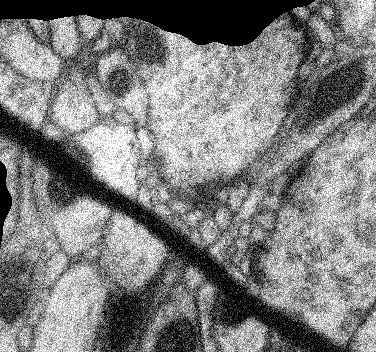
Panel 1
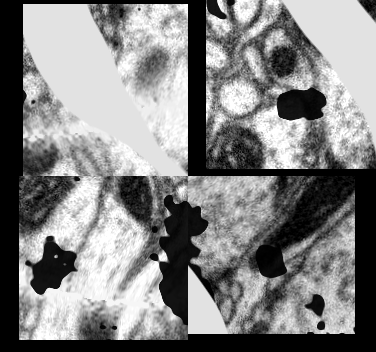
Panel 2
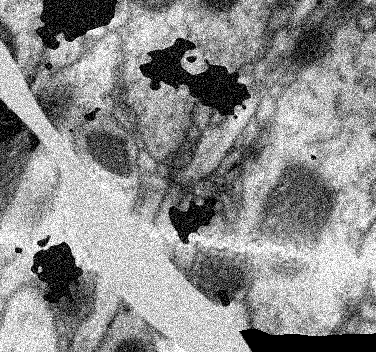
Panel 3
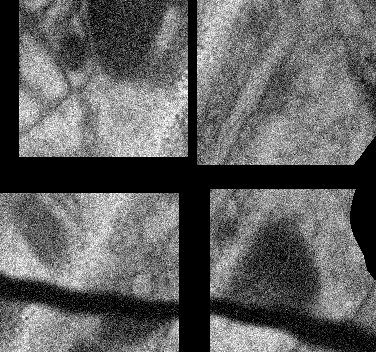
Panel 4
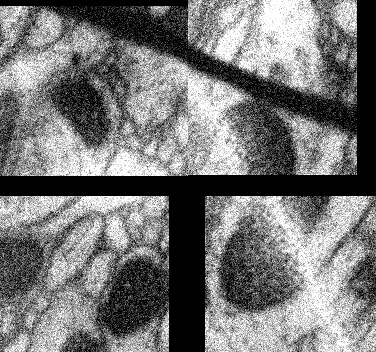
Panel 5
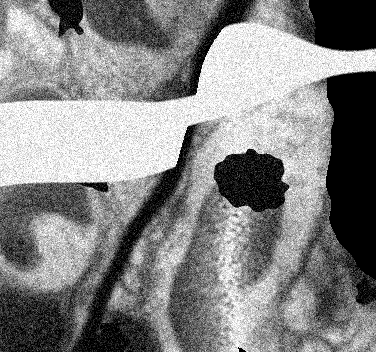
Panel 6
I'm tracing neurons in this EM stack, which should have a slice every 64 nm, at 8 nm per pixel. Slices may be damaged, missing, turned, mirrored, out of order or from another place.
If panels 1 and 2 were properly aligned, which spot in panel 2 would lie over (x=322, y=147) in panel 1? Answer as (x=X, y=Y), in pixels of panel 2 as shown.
(x=319, y=244)

